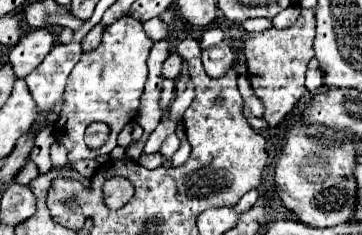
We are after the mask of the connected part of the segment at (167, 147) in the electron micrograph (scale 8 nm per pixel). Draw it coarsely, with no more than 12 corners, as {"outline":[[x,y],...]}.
{"outline":[[170,134],[162,146],[160,154],[170,160],[178,150],[180,140],[176,134]]}

